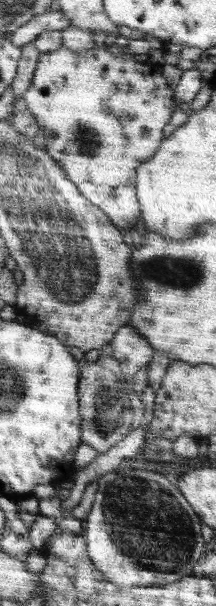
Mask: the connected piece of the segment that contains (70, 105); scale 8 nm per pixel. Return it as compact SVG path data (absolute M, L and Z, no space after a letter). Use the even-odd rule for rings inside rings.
M107 45L95 46L93 49L85 50L84 52L76 52L67 47L45 53L40 59L36 76L34 77L31 89L25 94L24 100L28 103L29 110L37 116L39 126L41 126L41 134L46 136L46 149L61 166L65 167L65 172L69 175L77 185L80 185L80 190L91 200L95 205L101 206L109 217L116 222L118 226L125 232L131 232L131 229L137 227L139 217L142 216L142 205L138 193L138 173L141 165L145 165L153 159L153 156L160 151L161 146L165 141L165 127L169 121L173 119L177 105L175 105L176 89L171 87L167 82L167 77L163 75L161 68L153 62L139 62L126 51L122 56L115 56L109 50Z

